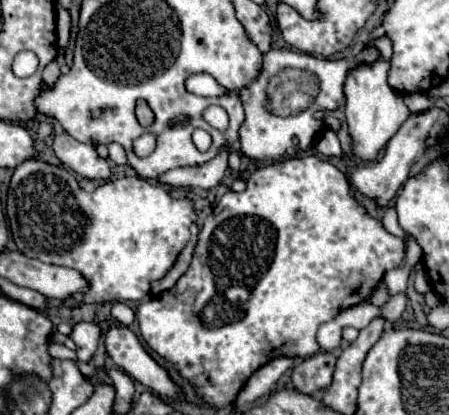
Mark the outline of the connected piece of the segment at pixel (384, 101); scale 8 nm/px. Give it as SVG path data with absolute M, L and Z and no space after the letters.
M384 35L374 39L372 47L378 51L378 59L354 67L344 81L344 95L346 95L344 111L348 119L348 129L354 141L354 155L360 157L362 161L374 161L380 149L384 149L384 145L392 139L392 135L410 115L408 107L402 101L402 95L388 85L392 41Z

